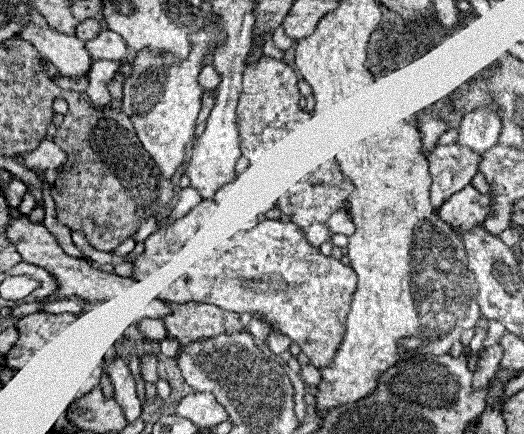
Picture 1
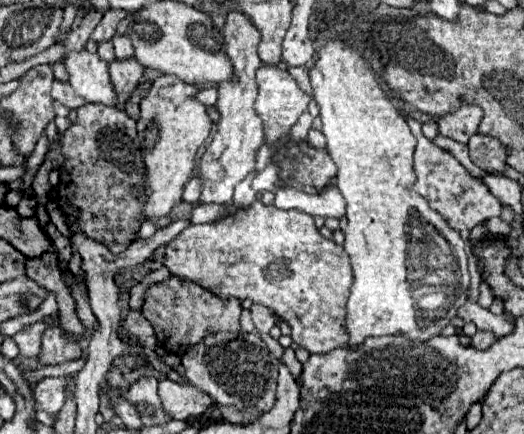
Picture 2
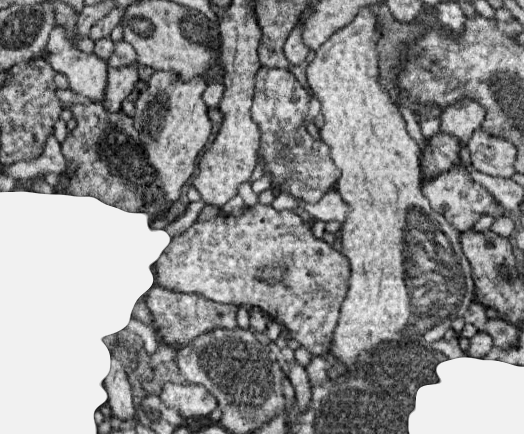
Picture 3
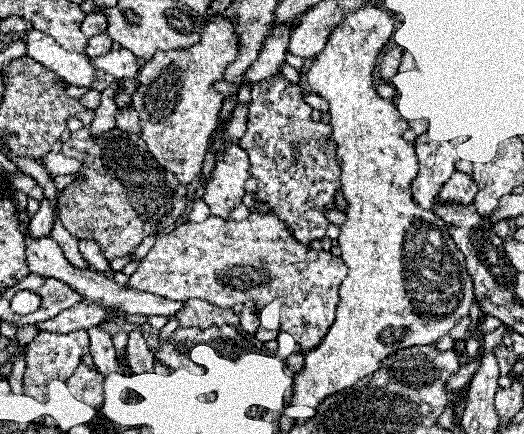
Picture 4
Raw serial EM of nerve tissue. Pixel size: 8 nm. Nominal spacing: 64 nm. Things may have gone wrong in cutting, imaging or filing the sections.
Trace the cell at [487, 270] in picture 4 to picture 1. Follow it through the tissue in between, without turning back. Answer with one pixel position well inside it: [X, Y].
[501, 294]

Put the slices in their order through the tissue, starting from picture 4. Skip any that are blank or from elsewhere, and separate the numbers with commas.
4, 1, 3, 2

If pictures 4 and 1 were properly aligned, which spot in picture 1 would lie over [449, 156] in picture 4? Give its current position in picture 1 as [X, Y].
[461, 172]

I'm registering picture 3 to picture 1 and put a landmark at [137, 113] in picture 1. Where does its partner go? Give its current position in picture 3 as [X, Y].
[148, 127]

